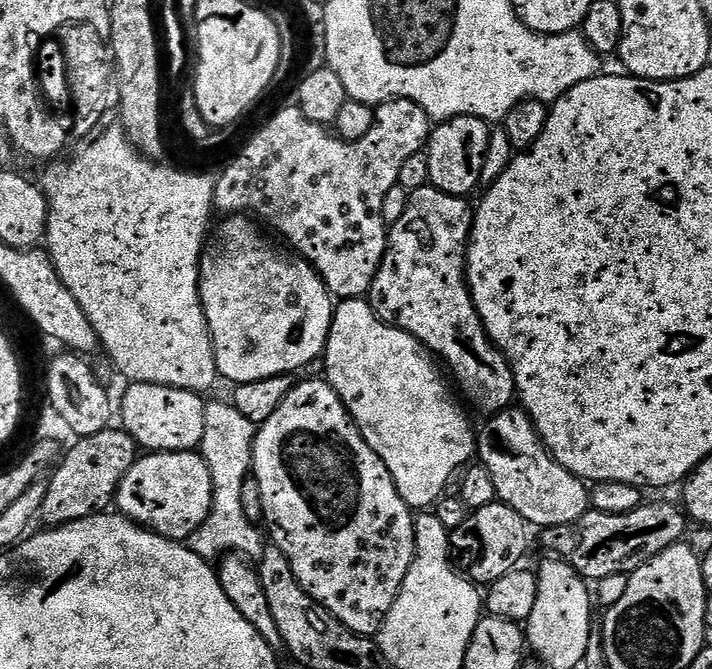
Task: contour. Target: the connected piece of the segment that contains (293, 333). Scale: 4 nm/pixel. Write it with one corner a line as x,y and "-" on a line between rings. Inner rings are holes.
232,214
220,225
215,225
210,239
204,245
204,253
200,256
200,304
204,307
204,317
208,323
208,329
212,335
212,345
214,346
214,358
216,359
216,370
221,377
232,380
233,385
249,384
265,380
271,376
286,376
296,374
299,368
307,366
311,360
319,361
324,354
324,348
328,345
328,335
332,325
332,313
334,311
334,297
324,285
324,280
311,264
299,254
284,257
266,237
260,233
261,225
255,219
249,218
244,214

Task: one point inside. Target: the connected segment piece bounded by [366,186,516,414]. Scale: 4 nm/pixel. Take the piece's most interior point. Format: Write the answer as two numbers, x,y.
422,285

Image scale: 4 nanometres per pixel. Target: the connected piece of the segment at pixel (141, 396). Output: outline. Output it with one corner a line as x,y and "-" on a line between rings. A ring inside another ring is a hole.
129,383
127,387
124,397
118,400
118,420
141,449
148,452
191,452
199,449
202,429
206,427
206,400
201,393
161,384

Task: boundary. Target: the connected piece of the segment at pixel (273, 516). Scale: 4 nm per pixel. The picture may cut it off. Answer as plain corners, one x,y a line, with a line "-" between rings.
319,379
299,381
282,398
282,406
257,427
251,475
254,488
256,484
260,491
260,508
268,519
267,535
270,540
272,535
271,543
286,554
300,585
352,632
375,637
416,557
416,516
398,494
398,486
394,486
382,458
366,446
336,391
327,379

